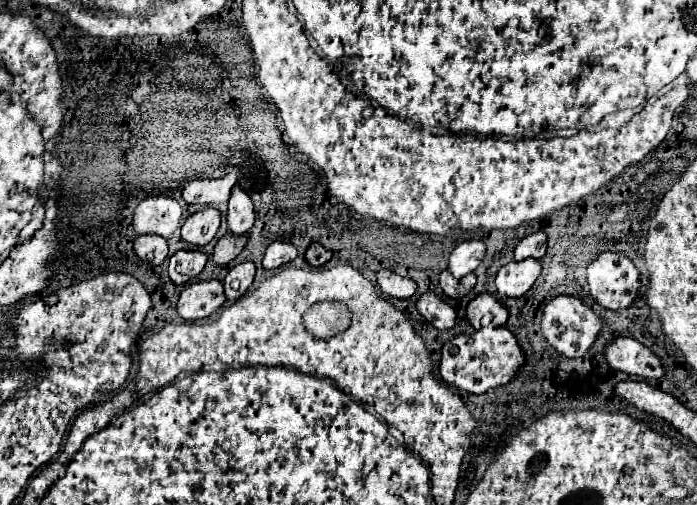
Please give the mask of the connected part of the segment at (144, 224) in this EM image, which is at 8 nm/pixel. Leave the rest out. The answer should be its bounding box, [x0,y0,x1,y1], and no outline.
[132,196,182,238]

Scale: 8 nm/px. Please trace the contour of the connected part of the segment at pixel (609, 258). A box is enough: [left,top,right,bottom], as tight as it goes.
[588,252,640,310]

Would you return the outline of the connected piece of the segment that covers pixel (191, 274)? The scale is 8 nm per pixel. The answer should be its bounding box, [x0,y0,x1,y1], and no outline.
[168,250,206,286]

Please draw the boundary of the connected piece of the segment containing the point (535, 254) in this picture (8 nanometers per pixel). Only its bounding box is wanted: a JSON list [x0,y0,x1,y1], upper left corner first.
[514,230,546,260]

